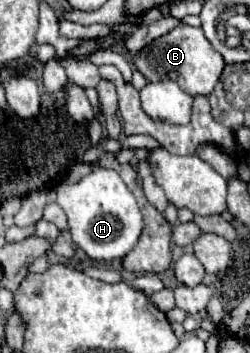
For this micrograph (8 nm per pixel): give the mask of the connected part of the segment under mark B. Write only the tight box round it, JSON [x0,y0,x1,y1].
[133,25,225,95]

